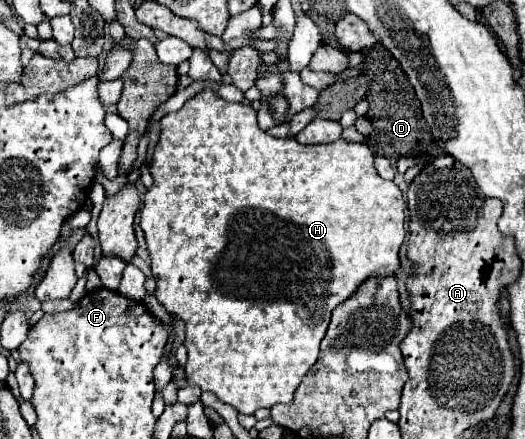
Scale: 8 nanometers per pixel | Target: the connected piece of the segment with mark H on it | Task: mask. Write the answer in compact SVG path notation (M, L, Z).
M203 90L189 98L179 112L161 118L161 138L153 154L151 176L153 186L147 190L141 208L141 230L145 232L147 248L151 254L151 272L157 282L157 300L167 312L185 322L187 338L187 382L201 390L213 392L221 402L233 406L241 414L253 414L257 408L271 408L273 404L289 404L303 376L311 370L319 356L319 342L331 320L337 304L349 300L355 290L371 276L397 274L401 270L399 248L405 240L405 198L391 180L383 180L373 164L373 152L367 144L347 142L339 138L331 144L305 146L295 138L273 138L257 126L257 112L249 104L227 102L213 90Z

